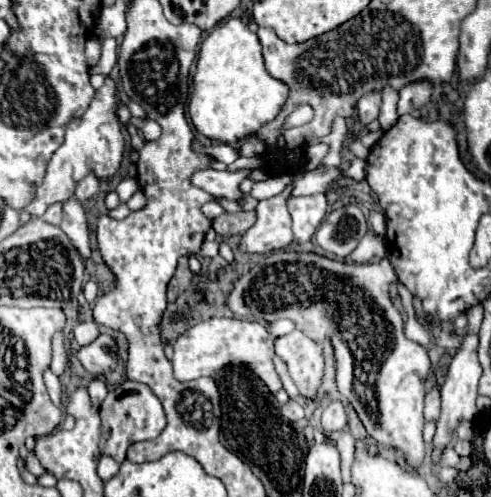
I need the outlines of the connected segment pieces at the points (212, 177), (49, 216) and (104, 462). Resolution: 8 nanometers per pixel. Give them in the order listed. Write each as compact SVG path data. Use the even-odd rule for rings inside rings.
M203 169L193 175L193 185L229 201L243 201L243 193L239 189L241 181L251 173L251 169L239 169L239 171L215 171L215 169Z
M55 203L51 205L45 215L43 215L43 221L51 223L51 225L59 225L61 223L61 217L63 217L63 211L61 211L61 203Z
M103 455L103 457L101 457L101 461L99 461L97 471L99 471L99 477L101 477L103 481L107 481L107 479L111 479L111 477L119 471L119 463L117 463L113 457Z

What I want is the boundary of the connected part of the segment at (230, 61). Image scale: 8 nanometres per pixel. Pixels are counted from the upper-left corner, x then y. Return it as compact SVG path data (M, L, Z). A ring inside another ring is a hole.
M233 17L225 19L201 43L199 61L193 75L193 93L189 97L189 117L193 121L194 128L201 135L229 145L245 137L251 137L265 123L273 121L279 115L287 97L289 97L289 87L285 87L285 83L281 83L279 79L273 79L265 69L257 33L251 33L247 25L243 25L239 19L233 19Z

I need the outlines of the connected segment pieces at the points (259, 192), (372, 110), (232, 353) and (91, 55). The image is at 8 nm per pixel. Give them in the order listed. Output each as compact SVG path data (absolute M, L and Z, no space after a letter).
M279 175L279 177L271 177L267 181L255 183L253 189L251 189L251 197L255 197L257 201L261 201L261 199L269 199L273 195L279 195L287 187L289 181L291 181L289 175Z
M369 91L369 93L365 93L365 95L357 101L359 121L361 121L363 125L375 121L377 115L379 115L379 107L381 107L381 93L379 93L379 91Z
M207 319L191 325L187 331L183 331L177 341L173 343L175 355L173 355L173 371L177 381L191 381L197 377L211 377L217 371L221 371L225 365L247 365L251 367L269 387L271 393L277 393L283 385L281 379L273 367L273 337L269 331L251 321L239 321L239 319Z
M89 37L87 43L85 43L85 57L87 57L87 63L93 67L93 65L99 61L99 55L101 55L101 45L99 45L97 37Z

